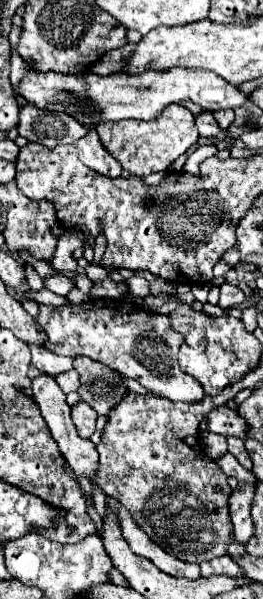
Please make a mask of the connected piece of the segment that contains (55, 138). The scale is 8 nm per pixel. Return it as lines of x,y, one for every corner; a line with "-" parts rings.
23,106
19,110
19,124
17,124
19,136
27,138
29,142
39,142
43,146
57,146
57,144
73,144
83,134
87,134
87,128
63,112
63,118
59,118
55,112
41,110
37,106

